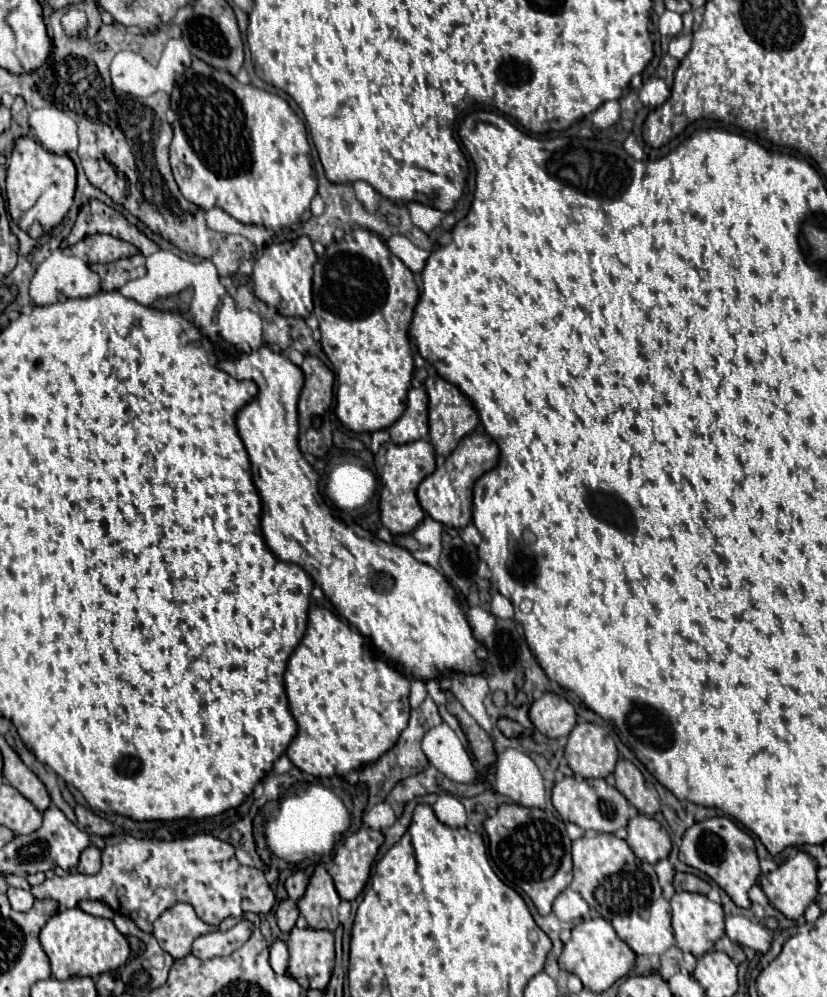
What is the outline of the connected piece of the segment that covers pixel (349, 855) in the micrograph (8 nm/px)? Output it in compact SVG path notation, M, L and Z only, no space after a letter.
M361 828L345 838L335 850L327 872L335 882L337 894L343 900L355 900L365 888L377 850L383 844L383 834L377 830Z

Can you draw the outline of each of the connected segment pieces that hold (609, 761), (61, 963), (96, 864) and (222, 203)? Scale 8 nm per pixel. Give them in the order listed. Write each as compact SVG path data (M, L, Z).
M579 722L569 734L565 758L575 774L583 778L605 778L613 774L619 754L611 734L605 728Z
M71 908L55 914L41 930L39 940L45 954L49 956L51 972L57 980L67 980L73 976L97 978L99 974L117 970L129 958L129 944L115 928L115 924L109 918L91 916L81 908Z
M89 846L81 852L81 858L79 858L79 864L77 864L77 870L81 874L97 874L101 868L101 850L95 848L95 846Z
M193 58L193 64L185 70L185 74L177 80L175 84L175 90L171 94L171 108L175 112L175 124L173 124L173 142L171 142L171 150L169 150L169 156L171 156L171 168L173 168L173 176L175 176L175 182L181 190L181 194L193 202L195 206L203 208L203 210L211 210L215 206L223 208L229 216L233 216L237 222L241 224L255 224L255 226L265 226L265 228L273 228L273 230L283 230L283 228L289 228L291 224L297 224L301 222L301 216L303 212L309 210L311 206L311 200L313 196L317 194L317 178L313 176L313 168L311 168L311 160L309 160L309 154L305 150L309 150L309 142L307 142L307 130L305 130L305 124L301 122L301 118L289 108L289 104L279 98L277 94L269 94L265 90L259 90L255 86L243 86L239 84L233 76L229 76L227 72L221 72L221 70L215 70L215 68L209 68L207 64L201 64L201 60Z

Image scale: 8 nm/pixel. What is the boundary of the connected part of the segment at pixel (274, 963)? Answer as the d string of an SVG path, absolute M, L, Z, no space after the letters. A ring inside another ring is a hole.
M279 938L273 940L269 944L269 964L277 974L289 974L287 972L287 958L289 958L289 954L287 954L285 942Z

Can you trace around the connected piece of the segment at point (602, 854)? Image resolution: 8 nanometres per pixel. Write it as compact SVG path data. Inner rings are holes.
M587 834L573 842L573 882L571 890L579 892L583 900L601 918L639 914L647 910L659 896L661 886L651 864L639 860L629 844L613 834Z

